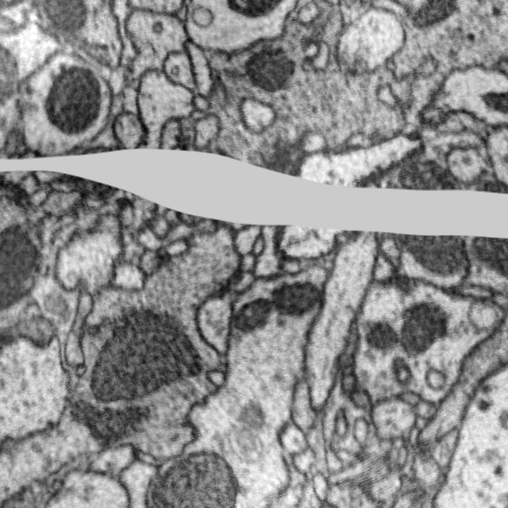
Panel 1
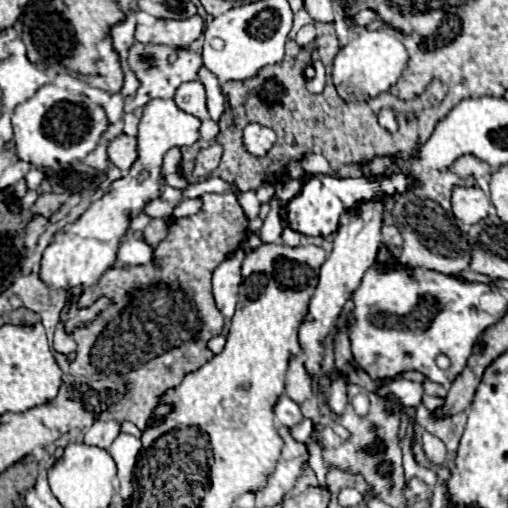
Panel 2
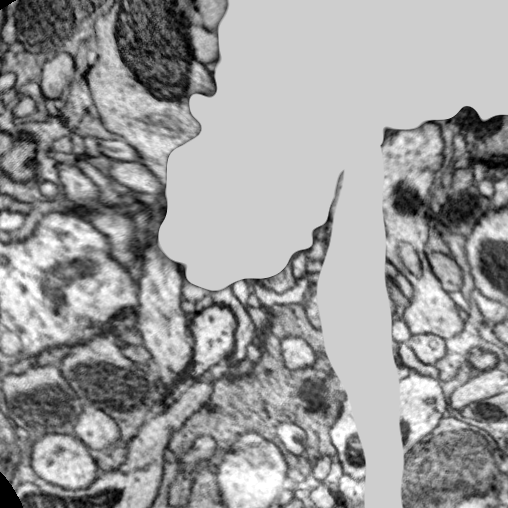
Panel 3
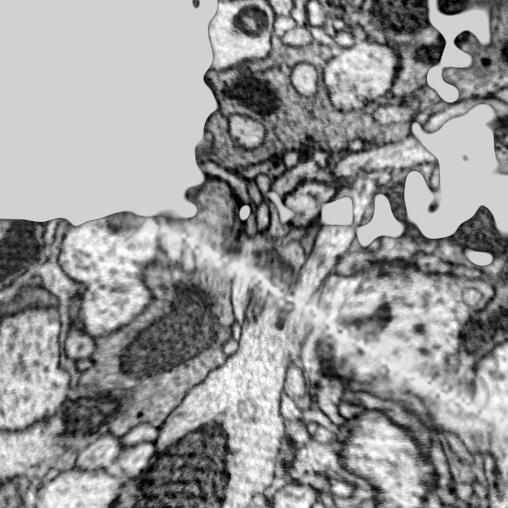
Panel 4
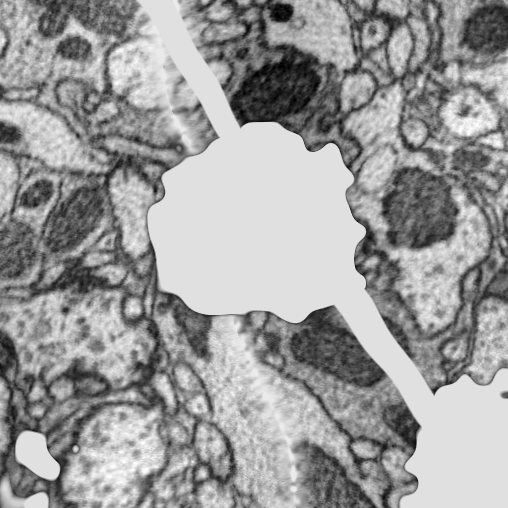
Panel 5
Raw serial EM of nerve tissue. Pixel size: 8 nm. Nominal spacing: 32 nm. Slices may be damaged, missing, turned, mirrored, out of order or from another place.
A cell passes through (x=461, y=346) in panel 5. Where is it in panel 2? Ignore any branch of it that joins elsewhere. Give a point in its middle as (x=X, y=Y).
(x=64, y=343)

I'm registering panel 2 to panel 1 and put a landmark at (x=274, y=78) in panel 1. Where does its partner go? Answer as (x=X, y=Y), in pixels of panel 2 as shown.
(x=277, y=102)

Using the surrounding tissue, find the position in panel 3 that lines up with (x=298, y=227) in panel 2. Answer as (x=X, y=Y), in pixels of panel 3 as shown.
(x=220, y=306)

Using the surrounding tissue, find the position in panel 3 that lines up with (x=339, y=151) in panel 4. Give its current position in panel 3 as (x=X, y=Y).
(x=221, y=394)

